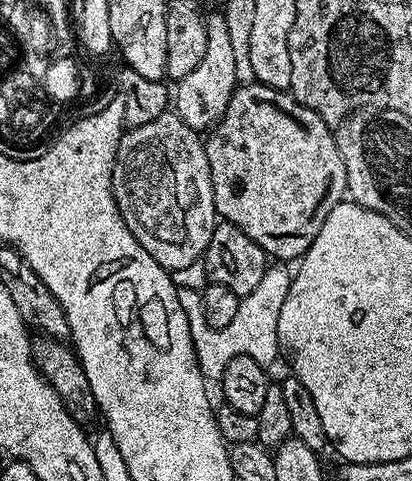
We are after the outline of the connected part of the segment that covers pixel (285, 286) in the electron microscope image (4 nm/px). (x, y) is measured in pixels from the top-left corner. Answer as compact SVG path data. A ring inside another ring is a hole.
M270 265L266 273L262 273L262 281L251 293L241 298L238 305L238 314L234 321L226 325L226 329L213 331L206 329L203 322L192 323L192 340L196 350L196 360L200 366L200 372L205 380L223 380L226 365L234 361L234 357L254 357L254 361L265 365L271 365L276 355L281 354L278 341L278 313L282 313L282 304L286 301L286 293L290 293L293 272L287 271L287 266Z

